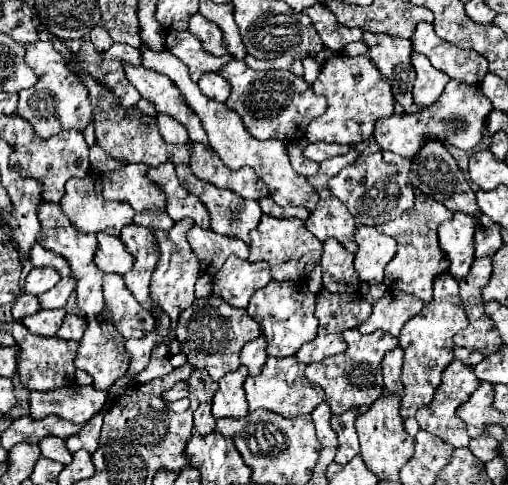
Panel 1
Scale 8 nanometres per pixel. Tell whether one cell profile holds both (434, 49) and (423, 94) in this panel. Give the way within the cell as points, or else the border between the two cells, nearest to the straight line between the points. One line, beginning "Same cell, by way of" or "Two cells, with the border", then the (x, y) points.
Two cells, with the border (413, 52), (422, 53), (424, 56), (427, 56), (434, 68), (444, 72), (451, 79)

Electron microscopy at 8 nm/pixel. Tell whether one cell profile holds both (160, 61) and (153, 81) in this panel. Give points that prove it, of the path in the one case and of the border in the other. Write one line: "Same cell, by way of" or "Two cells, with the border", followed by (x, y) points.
Two cells, with the border (141, 65), (165, 74), (176, 84), (180, 89), (181, 95), (185, 98), (185, 103), (188, 103), (188, 106), (200, 118), (208, 140)

